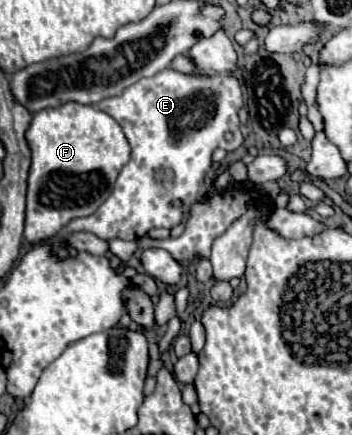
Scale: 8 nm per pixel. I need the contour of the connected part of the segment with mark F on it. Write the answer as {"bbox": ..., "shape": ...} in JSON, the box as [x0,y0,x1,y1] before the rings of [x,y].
{"bbox":[22,103,130,245],"shape":[[[64,103],[58,109],[44,109],[32,115],[30,127],[26,131],[26,141],[32,151],[32,161],[30,161],[30,171],[28,171],[26,219],[24,219],[22,237],[30,245],[46,243],[72,219],[92,215],[112,193],[114,181],[120,169],[130,159],[130,145],[122,133],[122,127],[108,113],[100,111],[94,105]]]}

